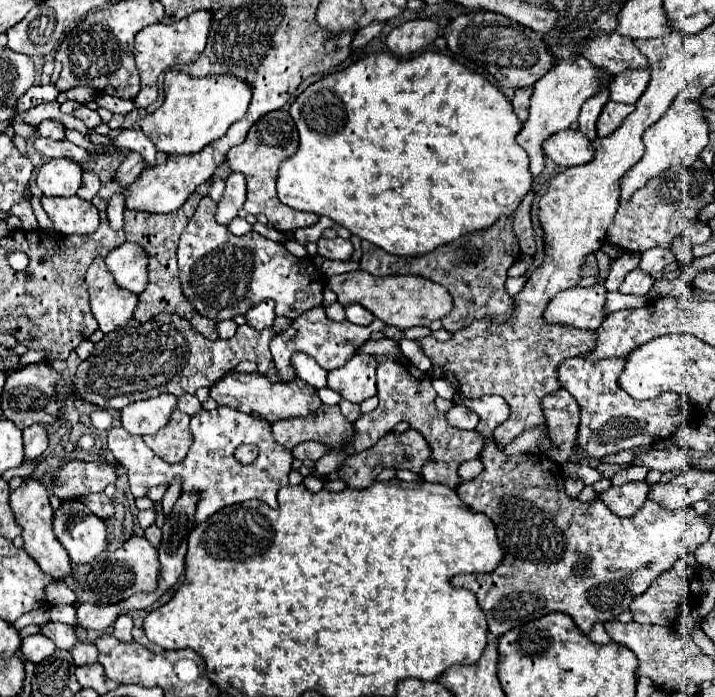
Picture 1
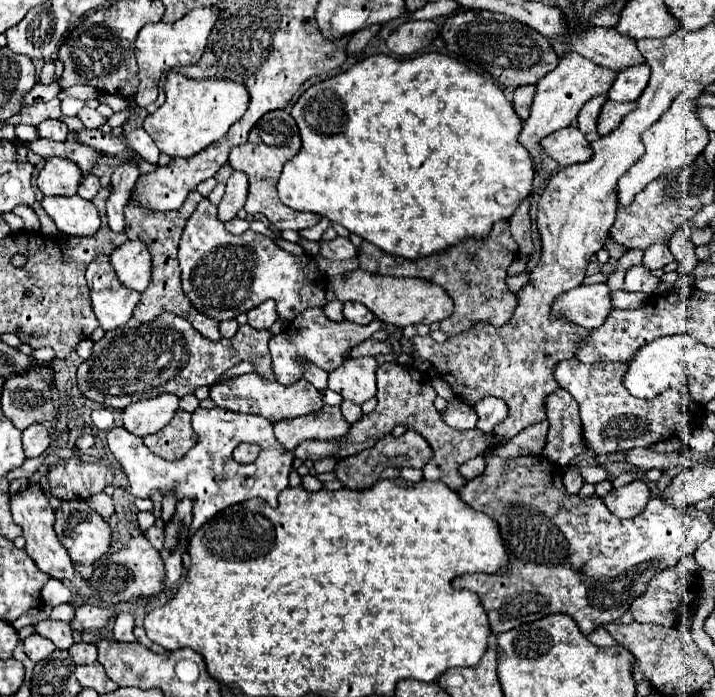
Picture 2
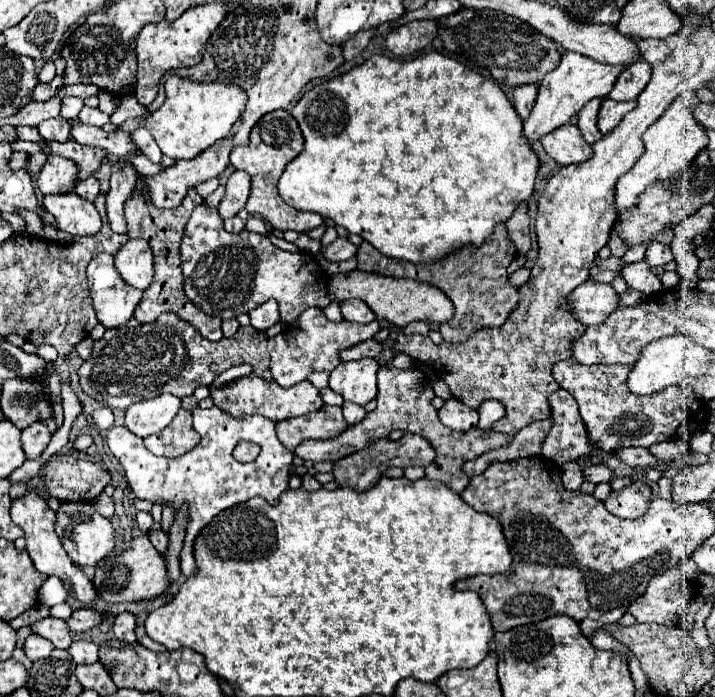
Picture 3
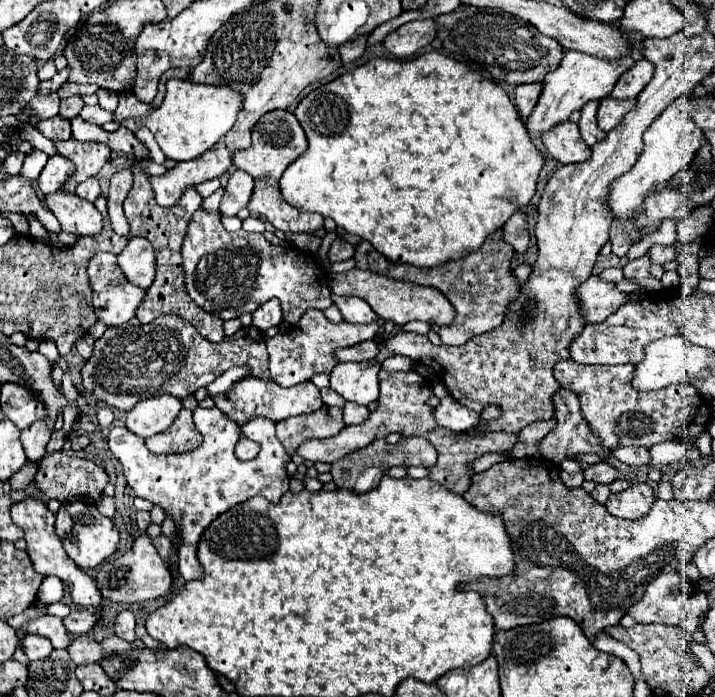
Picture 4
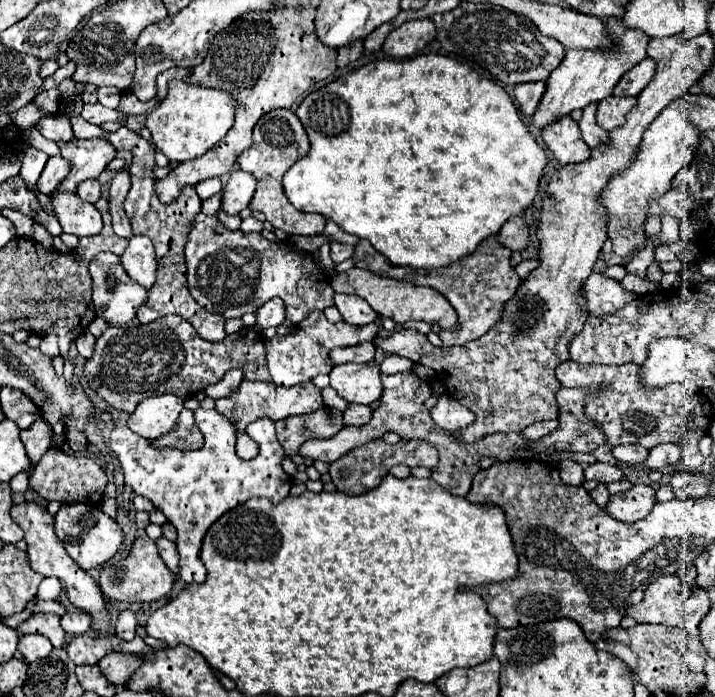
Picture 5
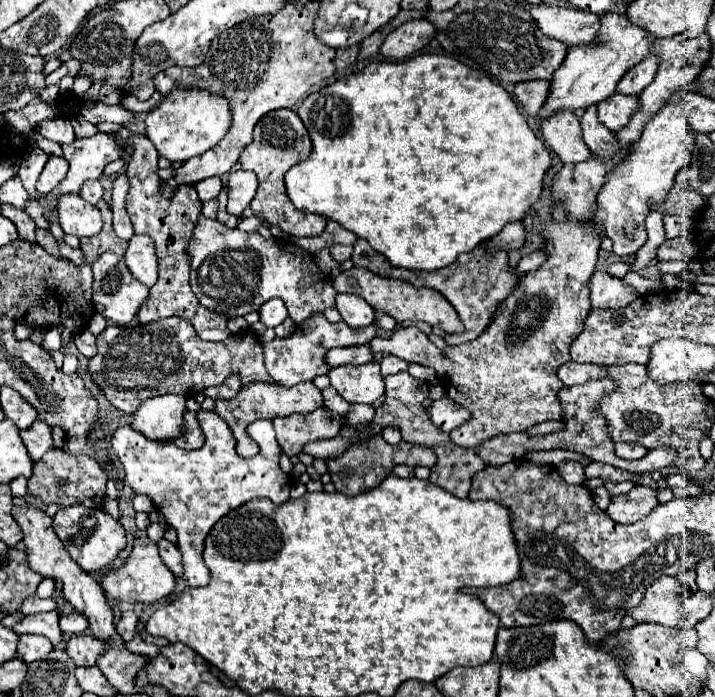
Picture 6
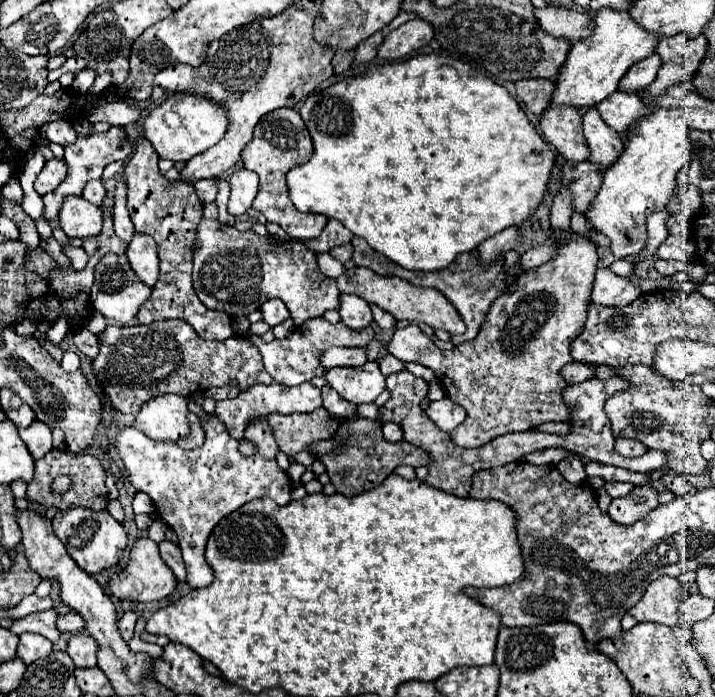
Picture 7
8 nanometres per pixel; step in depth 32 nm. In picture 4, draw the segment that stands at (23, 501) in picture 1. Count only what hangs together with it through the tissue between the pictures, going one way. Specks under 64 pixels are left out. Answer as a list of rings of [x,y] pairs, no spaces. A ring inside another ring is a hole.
[[[26,498],[18,504],[12,504],[12,520],[14,520],[14,524],[18,524],[24,530],[24,540],[28,544],[26,552],[28,552],[36,572],[40,572],[42,576],[60,578],[68,586],[70,598],[72,598],[74,604],[88,608],[88,610],[92,610],[94,614],[100,616],[100,608],[102,608],[100,590],[98,590],[94,578],[90,578],[82,568],[78,568],[74,564],[74,560],[70,560],[70,556],[62,548],[62,540],[54,532],[54,514],[46,508],[46,504],[40,502],[40,500],[34,500],[34,498]]]

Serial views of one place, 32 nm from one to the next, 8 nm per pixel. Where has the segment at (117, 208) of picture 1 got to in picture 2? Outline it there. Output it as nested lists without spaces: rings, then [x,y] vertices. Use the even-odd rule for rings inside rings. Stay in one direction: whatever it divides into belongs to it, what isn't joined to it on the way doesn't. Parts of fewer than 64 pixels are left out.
[[[132,160],[118,166],[116,172],[112,174],[112,180],[110,180],[112,194],[108,196],[106,208],[108,208],[108,226],[114,232],[124,232],[126,222],[124,222],[122,210],[124,210],[124,204],[130,200],[130,194],[134,190],[138,176],[140,176],[140,172]]]

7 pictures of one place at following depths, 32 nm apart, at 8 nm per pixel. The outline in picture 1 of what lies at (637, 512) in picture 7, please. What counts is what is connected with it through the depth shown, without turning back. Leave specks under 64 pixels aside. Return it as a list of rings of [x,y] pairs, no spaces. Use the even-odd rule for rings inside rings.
[[[632,482],[624,486],[612,486],[604,494],[600,494],[600,500],[620,518],[634,516],[644,502],[648,500],[650,486],[646,482]]]

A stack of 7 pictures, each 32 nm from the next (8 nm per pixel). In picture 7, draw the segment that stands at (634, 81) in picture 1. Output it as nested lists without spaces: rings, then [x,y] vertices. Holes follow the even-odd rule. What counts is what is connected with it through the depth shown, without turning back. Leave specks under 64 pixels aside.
[[[650,54],[648,58],[636,62],[626,74],[624,78],[620,80],[620,90],[642,90],[646,86],[650,86],[658,74],[658,68],[660,68],[660,56]]]

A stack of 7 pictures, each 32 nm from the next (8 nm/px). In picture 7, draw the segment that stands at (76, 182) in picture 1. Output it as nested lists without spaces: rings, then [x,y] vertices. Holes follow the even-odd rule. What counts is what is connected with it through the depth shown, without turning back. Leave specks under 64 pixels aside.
[[[52,158],[44,164],[42,172],[38,174],[36,182],[34,182],[34,188],[40,196],[48,194],[48,192],[54,192],[56,186],[66,178],[66,164],[64,160],[58,160],[58,158]]]

